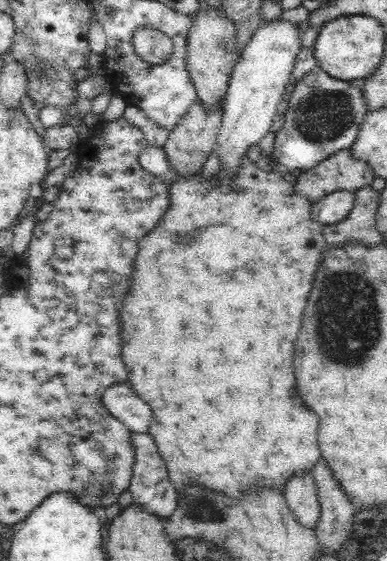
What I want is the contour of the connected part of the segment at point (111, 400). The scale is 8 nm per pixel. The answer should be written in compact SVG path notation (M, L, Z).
M113 383L103 394L107 411L131 431L147 432L151 425L151 409L139 399L127 383Z

